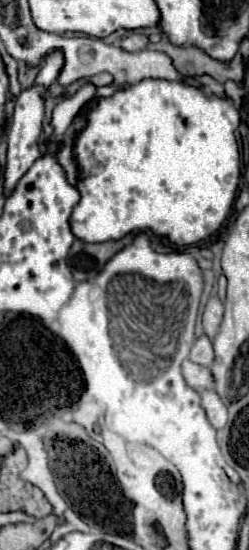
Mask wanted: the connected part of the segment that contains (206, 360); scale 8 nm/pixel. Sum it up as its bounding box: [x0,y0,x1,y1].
[190,335,214,367]

